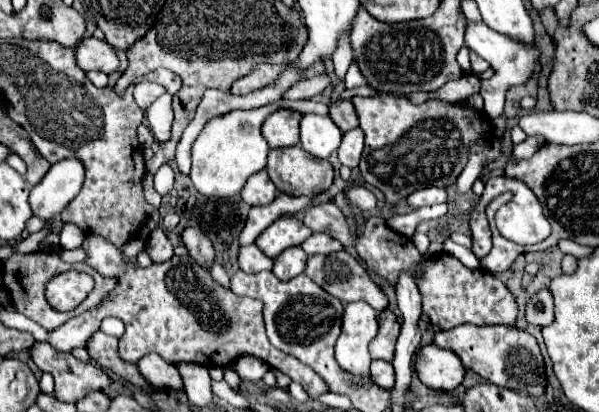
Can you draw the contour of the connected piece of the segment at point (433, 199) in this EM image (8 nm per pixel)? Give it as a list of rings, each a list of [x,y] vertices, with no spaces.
[[[437,186],[417,190],[417,192],[409,194],[409,198],[407,198],[407,204],[411,204],[413,208],[443,204],[443,202],[447,202],[447,192],[445,192],[445,188],[437,188]]]

